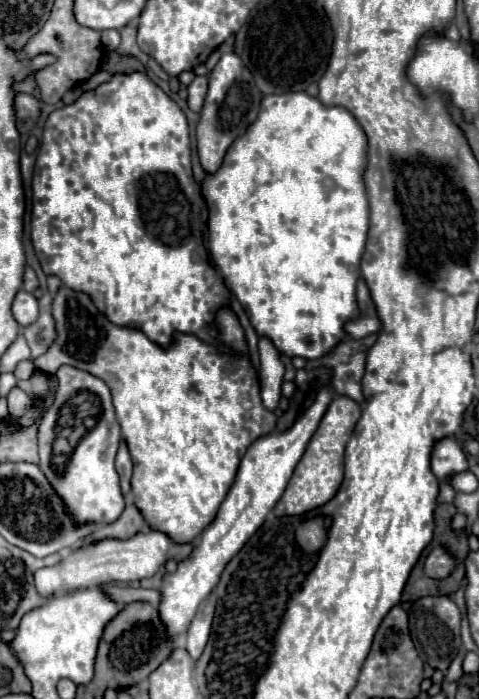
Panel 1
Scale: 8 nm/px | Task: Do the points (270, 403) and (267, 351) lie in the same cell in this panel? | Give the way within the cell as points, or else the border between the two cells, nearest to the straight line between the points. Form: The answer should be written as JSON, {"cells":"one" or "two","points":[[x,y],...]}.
{"cells":"one","points":[[276,392]]}

